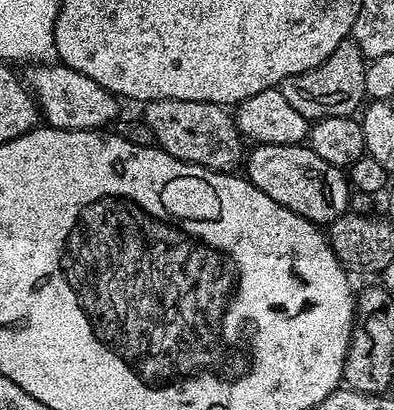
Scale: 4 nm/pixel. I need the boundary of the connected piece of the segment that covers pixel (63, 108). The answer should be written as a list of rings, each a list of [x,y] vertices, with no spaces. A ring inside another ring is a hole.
[[[37,62],[23,72],[23,80],[37,102],[44,123],[51,128],[74,128],[80,132],[101,130],[118,119],[118,97],[99,82],[91,82],[87,74],[79,74],[60,62]]]

